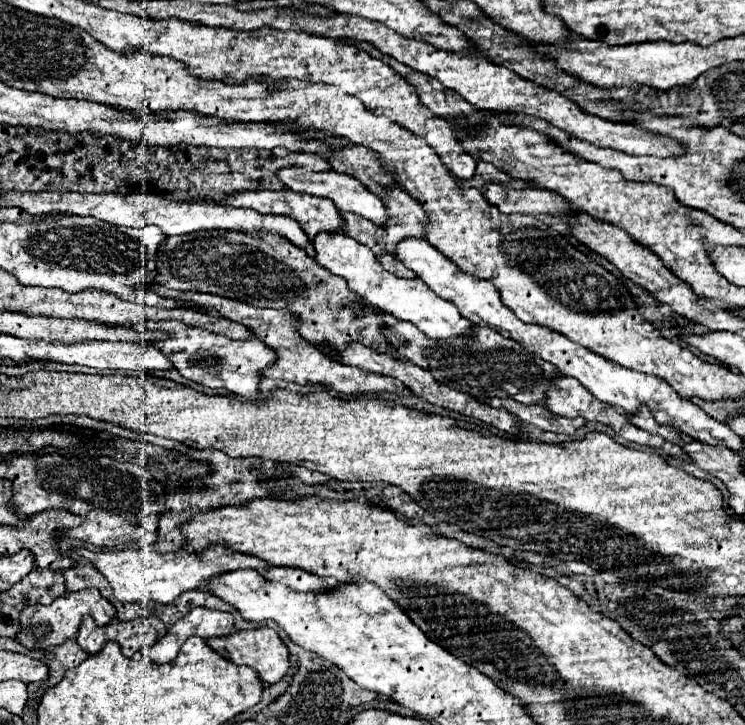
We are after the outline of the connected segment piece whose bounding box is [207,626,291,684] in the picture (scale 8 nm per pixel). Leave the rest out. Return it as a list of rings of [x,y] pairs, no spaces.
[[[267,626],[263,628],[255,628],[255,630],[237,630],[235,634],[229,636],[221,636],[221,638],[209,638],[207,644],[221,654],[223,658],[231,660],[233,664],[245,664],[251,666],[259,672],[261,680],[267,684],[277,684],[289,670],[291,662],[289,662],[289,650],[287,646],[281,642],[279,634]]]

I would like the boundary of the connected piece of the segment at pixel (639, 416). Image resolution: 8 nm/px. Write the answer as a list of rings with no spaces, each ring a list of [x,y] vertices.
[[[639,408],[639,412],[635,416],[631,416],[631,422],[647,432],[655,432],[655,428],[659,428],[659,424],[653,422],[653,416],[649,414],[647,408]]]

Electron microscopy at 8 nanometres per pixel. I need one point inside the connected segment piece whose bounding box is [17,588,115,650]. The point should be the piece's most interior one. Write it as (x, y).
(41, 626)

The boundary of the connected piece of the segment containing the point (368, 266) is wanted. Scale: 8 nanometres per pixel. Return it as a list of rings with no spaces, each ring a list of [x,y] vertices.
[[[321,232],[313,238],[313,246],[317,252],[315,260],[323,268],[327,268],[331,274],[345,278],[349,288],[353,292],[357,292],[365,302],[373,304],[375,308],[379,308],[387,314],[393,314],[399,320],[407,320],[407,322],[415,324],[421,332],[425,332],[425,336],[429,336],[433,340],[449,340],[449,338],[457,338],[457,336],[469,336],[469,332],[473,332],[475,326],[457,312],[457,306],[453,302],[441,300],[419,278],[405,280],[405,278],[393,276],[391,272],[387,272],[381,266],[381,262],[369,250],[369,246],[353,240],[351,236],[345,236],[339,232],[335,232],[335,234]]]

